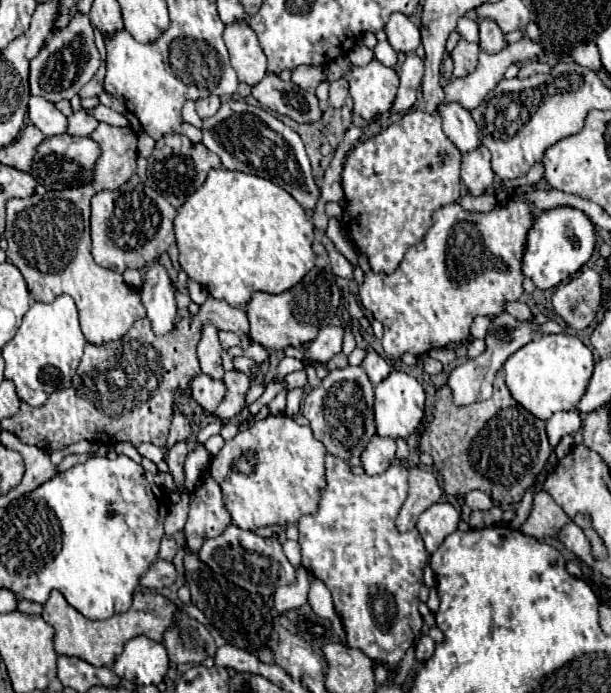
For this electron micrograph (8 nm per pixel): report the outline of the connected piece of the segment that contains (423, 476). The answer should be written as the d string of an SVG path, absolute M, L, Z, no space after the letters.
M420 467L410 469L408 473L408 497L396 517L396 527L400 531L408 531L416 525L418 517L434 503L440 501L444 491L440 489L436 477Z

